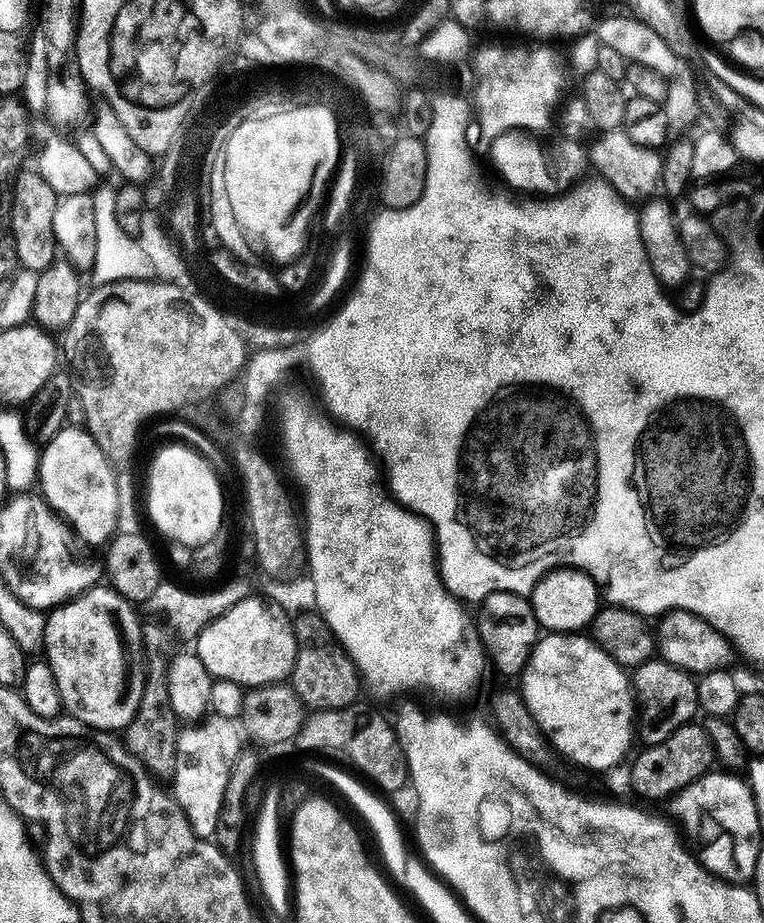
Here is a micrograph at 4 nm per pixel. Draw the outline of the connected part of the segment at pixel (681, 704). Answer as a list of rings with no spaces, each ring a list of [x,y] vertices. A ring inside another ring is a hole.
[[[653,658],[645,664],[639,664],[631,673],[630,679],[638,699],[638,736],[639,739],[644,739],[645,745],[662,742],[670,738],[674,730],[697,719],[700,699],[693,673],[683,672],[681,668],[662,658]]]

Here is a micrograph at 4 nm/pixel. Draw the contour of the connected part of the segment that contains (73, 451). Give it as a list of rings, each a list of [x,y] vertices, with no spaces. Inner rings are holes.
[[[65,426],[43,445],[38,477],[39,495],[72,529],[81,545],[107,545],[118,531],[120,484],[112,468],[115,468],[113,461],[83,427]]]

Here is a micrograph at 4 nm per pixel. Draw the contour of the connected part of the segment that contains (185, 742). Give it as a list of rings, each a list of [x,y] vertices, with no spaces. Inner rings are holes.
[[[217,715],[180,728],[180,737],[176,739],[176,771],[170,780],[170,791],[196,836],[204,837],[218,826],[226,782],[230,782],[232,767],[242,751],[240,736],[242,740],[239,723]]]

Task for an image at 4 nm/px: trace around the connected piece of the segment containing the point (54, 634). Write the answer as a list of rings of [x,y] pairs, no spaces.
[[[93,586],[88,588],[81,596],[76,596],[73,600],[59,604],[59,606],[47,613],[42,652],[48,661],[50,670],[54,670],[54,682],[58,682],[58,694],[62,694],[62,702],[64,703],[63,711],[67,715],[78,718],[78,722],[82,722],[88,728],[97,728],[103,732],[116,734],[127,728],[140,705],[140,699],[144,693],[144,677],[146,675],[146,649],[144,647],[142,623],[140,624],[139,618],[136,617],[137,609],[134,607],[132,601],[122,598],[122,594],[118,594],[111,586],[100,587]]]

